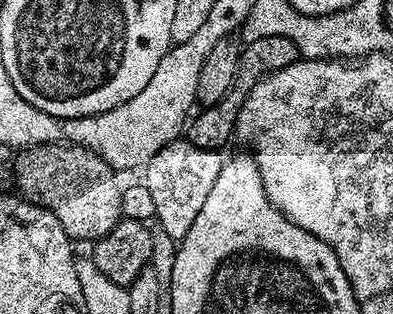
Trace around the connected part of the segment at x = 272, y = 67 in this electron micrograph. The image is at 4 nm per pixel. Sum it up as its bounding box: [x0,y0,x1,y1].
[186,36,298,150]

